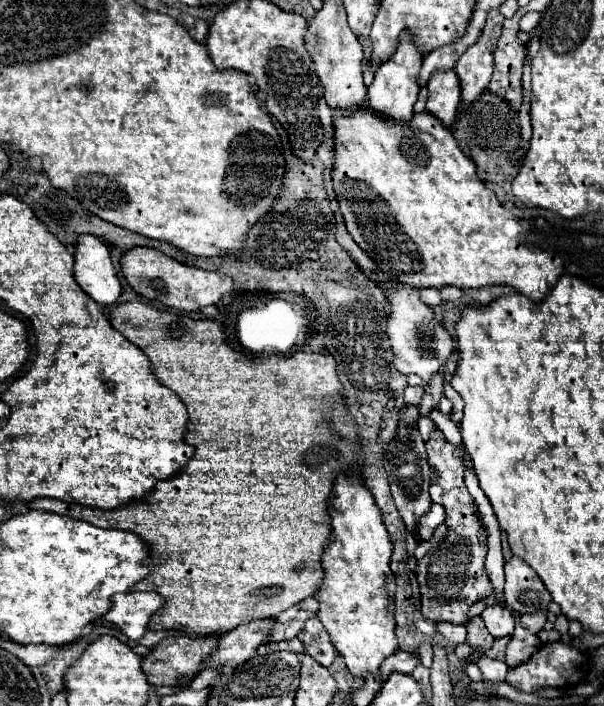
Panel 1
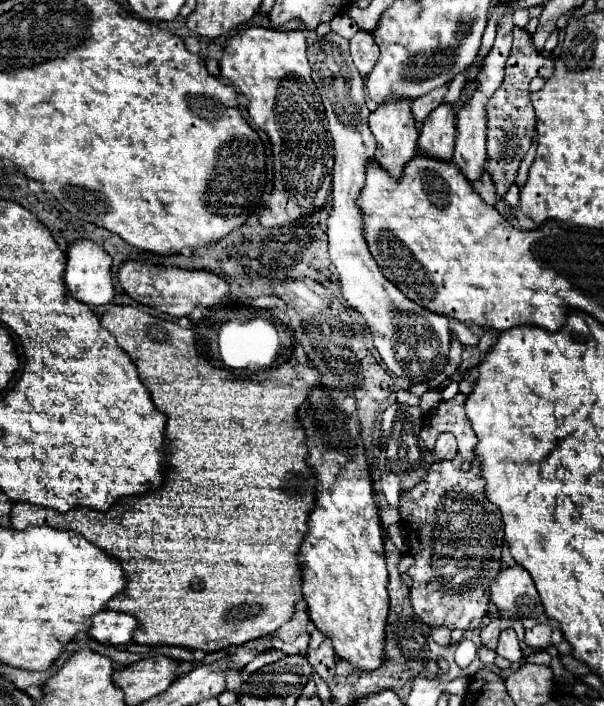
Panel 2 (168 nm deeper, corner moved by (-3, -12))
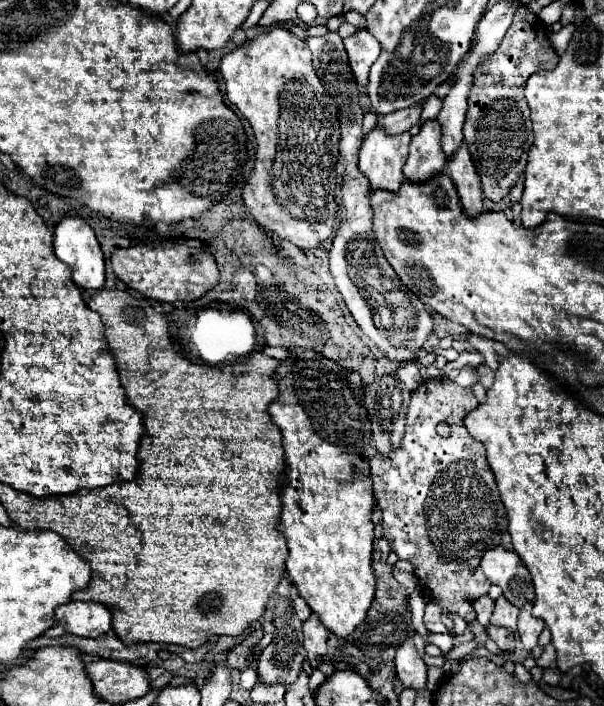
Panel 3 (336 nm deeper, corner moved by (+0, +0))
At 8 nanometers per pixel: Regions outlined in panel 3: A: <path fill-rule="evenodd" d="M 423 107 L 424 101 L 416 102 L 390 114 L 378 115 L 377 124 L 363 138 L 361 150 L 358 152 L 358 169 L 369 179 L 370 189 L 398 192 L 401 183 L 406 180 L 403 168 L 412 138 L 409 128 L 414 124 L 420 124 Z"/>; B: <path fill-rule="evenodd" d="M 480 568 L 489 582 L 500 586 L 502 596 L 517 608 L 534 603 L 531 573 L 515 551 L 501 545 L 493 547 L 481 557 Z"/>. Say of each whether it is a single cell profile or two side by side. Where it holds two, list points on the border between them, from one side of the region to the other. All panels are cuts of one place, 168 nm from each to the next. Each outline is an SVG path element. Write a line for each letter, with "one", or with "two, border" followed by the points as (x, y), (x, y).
A: two, border (377, 123), (394, 134), (405, 130), (408, 131)
B: one

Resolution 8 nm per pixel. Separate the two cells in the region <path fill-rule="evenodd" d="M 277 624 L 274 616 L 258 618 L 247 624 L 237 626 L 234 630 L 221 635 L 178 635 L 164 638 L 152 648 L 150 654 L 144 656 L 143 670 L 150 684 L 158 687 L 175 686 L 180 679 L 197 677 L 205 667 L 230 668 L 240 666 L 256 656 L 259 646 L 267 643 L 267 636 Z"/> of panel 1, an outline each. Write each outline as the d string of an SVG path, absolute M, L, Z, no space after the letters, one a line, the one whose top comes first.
M274 616L258 618L247 624L237 626L234 630L220 635L217 651L210 657L207 667L230 668L240 666L256 656L259 646L267 643L267 636L277 624Z
M178 635L164 638L152 648L150 654L144 656L143 670L150 684L158 687L175 686L180 679L197 677L207 667L210 657L217 651L220 635Z

